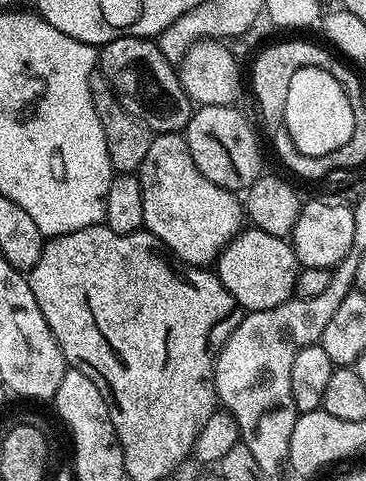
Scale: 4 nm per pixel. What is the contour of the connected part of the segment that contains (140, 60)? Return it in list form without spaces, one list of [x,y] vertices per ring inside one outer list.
[[[119,37],[99,51],[99,71],[117,100],[154,133],[181,133],[189,124],[191,102],[178,75],[178,68],[163,57],[152,38]]]

